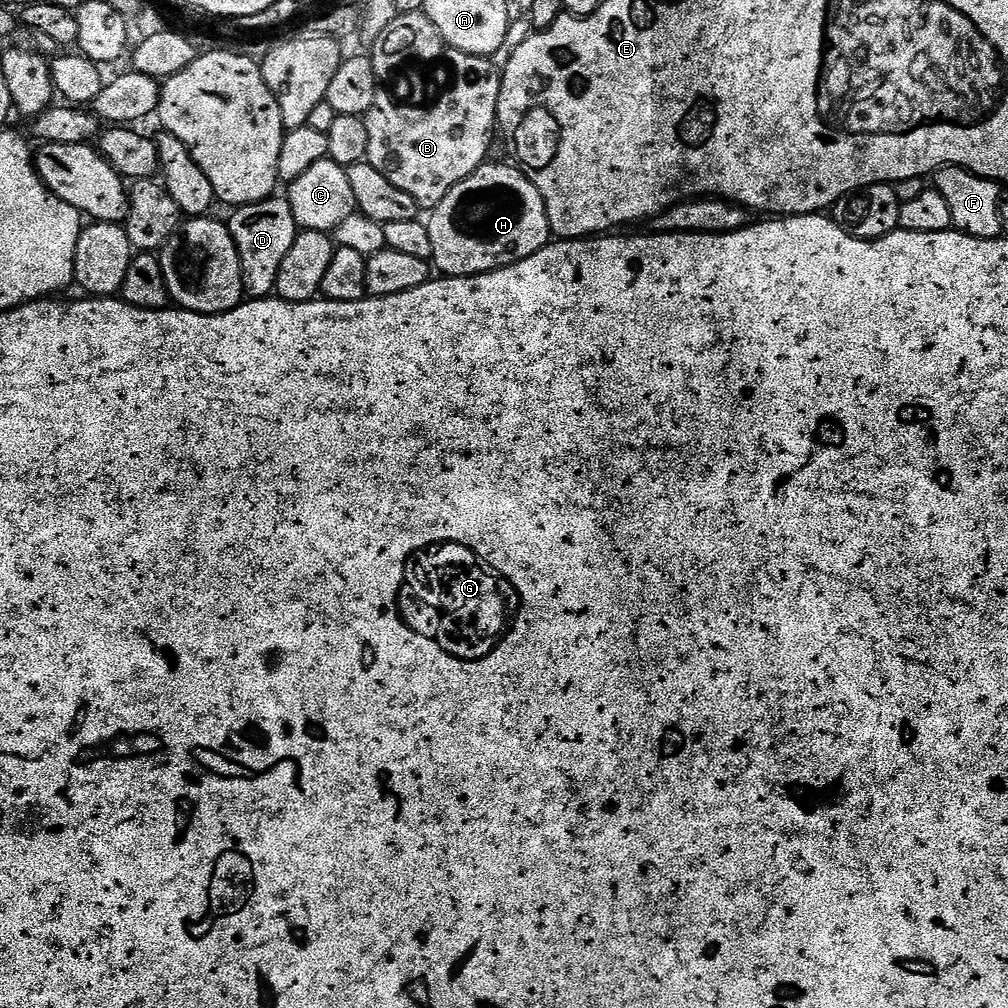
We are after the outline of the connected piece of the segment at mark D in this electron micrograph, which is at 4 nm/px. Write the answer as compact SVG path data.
M269 198L253 204L242 204L235 209L232 220L227 221L244 275L244 291L252 298L268 298L275 293L278 270L297 234L296 219L287 199Z

